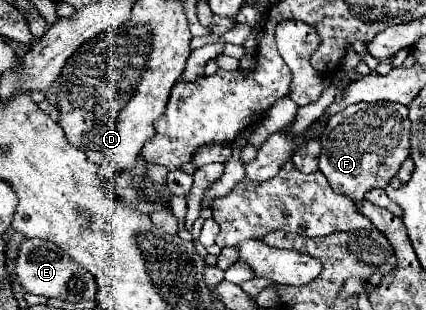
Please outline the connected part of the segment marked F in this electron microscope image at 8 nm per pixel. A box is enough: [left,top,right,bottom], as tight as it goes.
[319,102,409,200]

